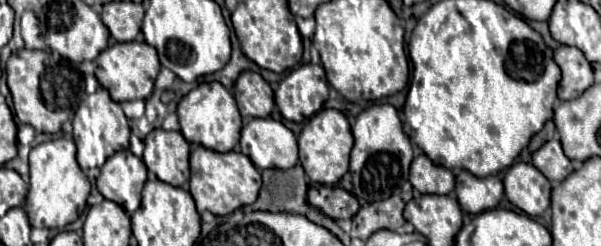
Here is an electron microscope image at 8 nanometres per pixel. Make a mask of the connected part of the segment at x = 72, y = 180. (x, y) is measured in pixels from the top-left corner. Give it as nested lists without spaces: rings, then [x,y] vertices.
[[[56,139],[36,145],[29,154],[30,189],[26,199],[26,213],[32,227],[66,227],[76,221],[86,207],[90,195],[90,181],[76,163],[76,145],[72,139]]]

